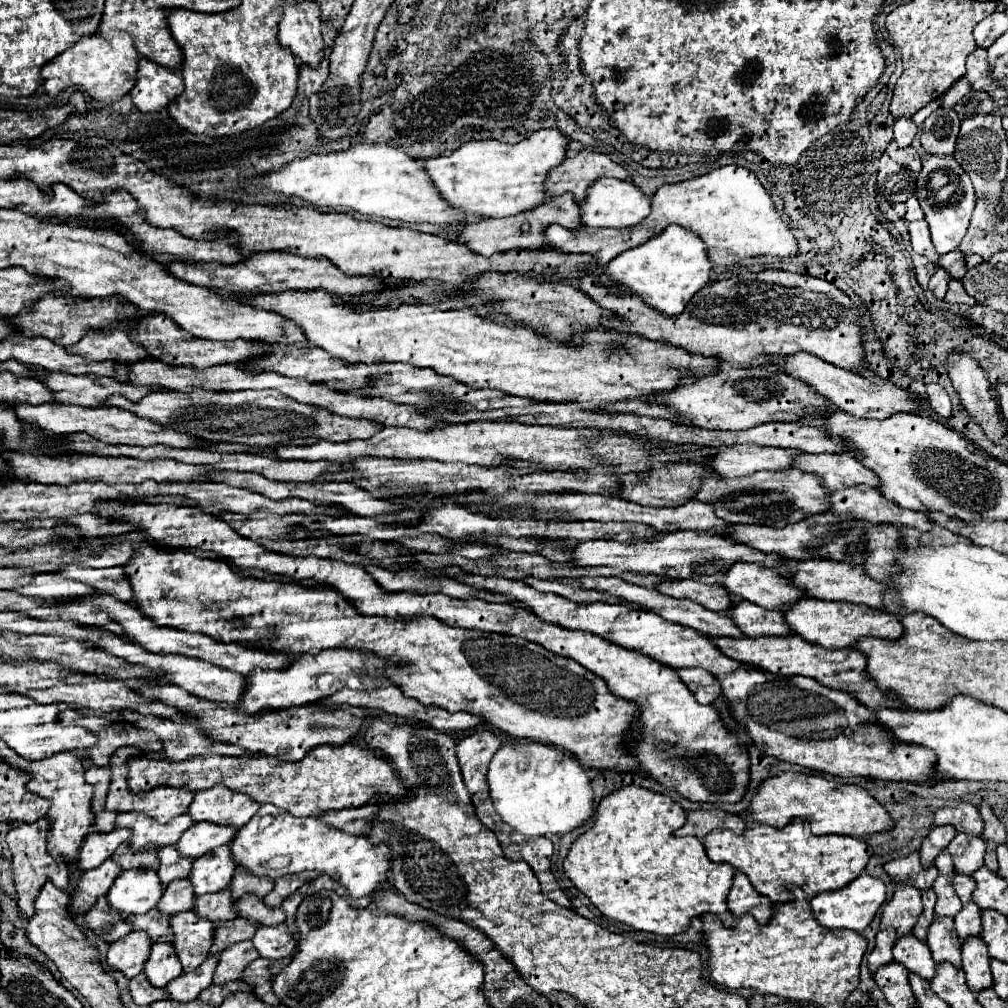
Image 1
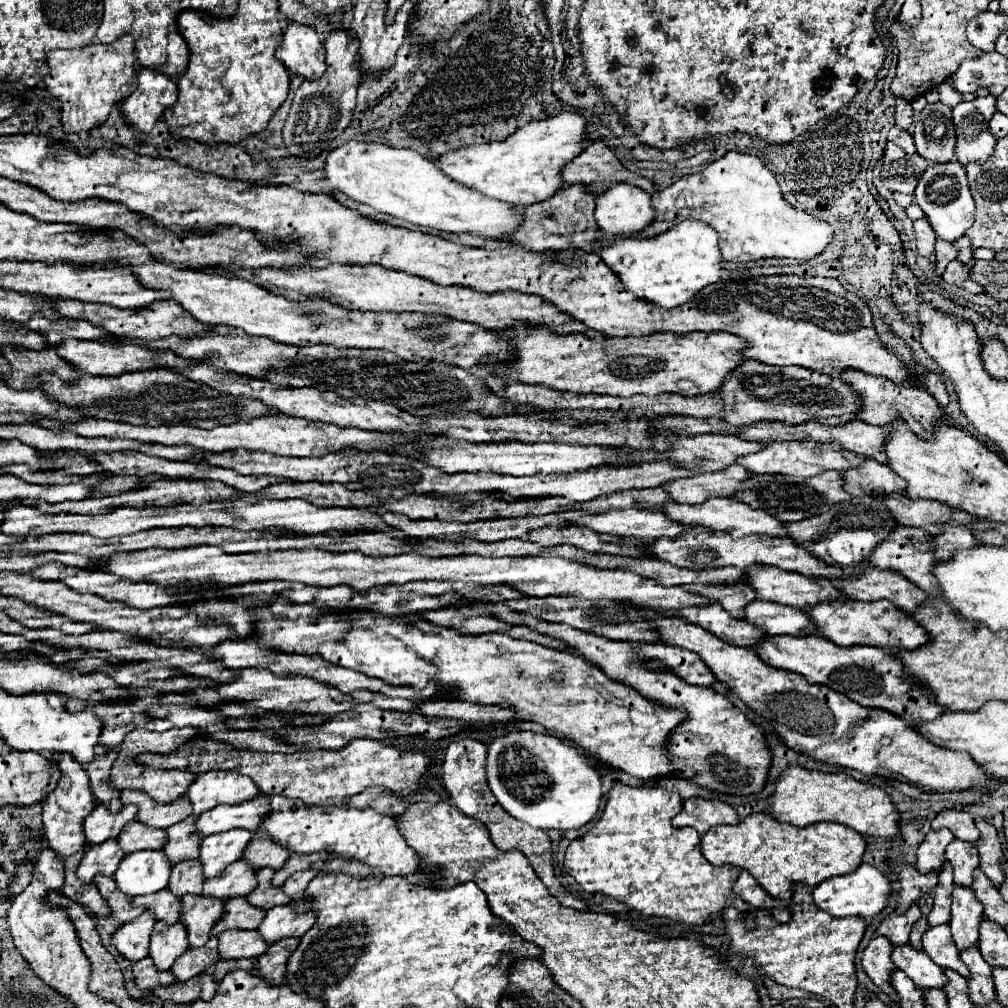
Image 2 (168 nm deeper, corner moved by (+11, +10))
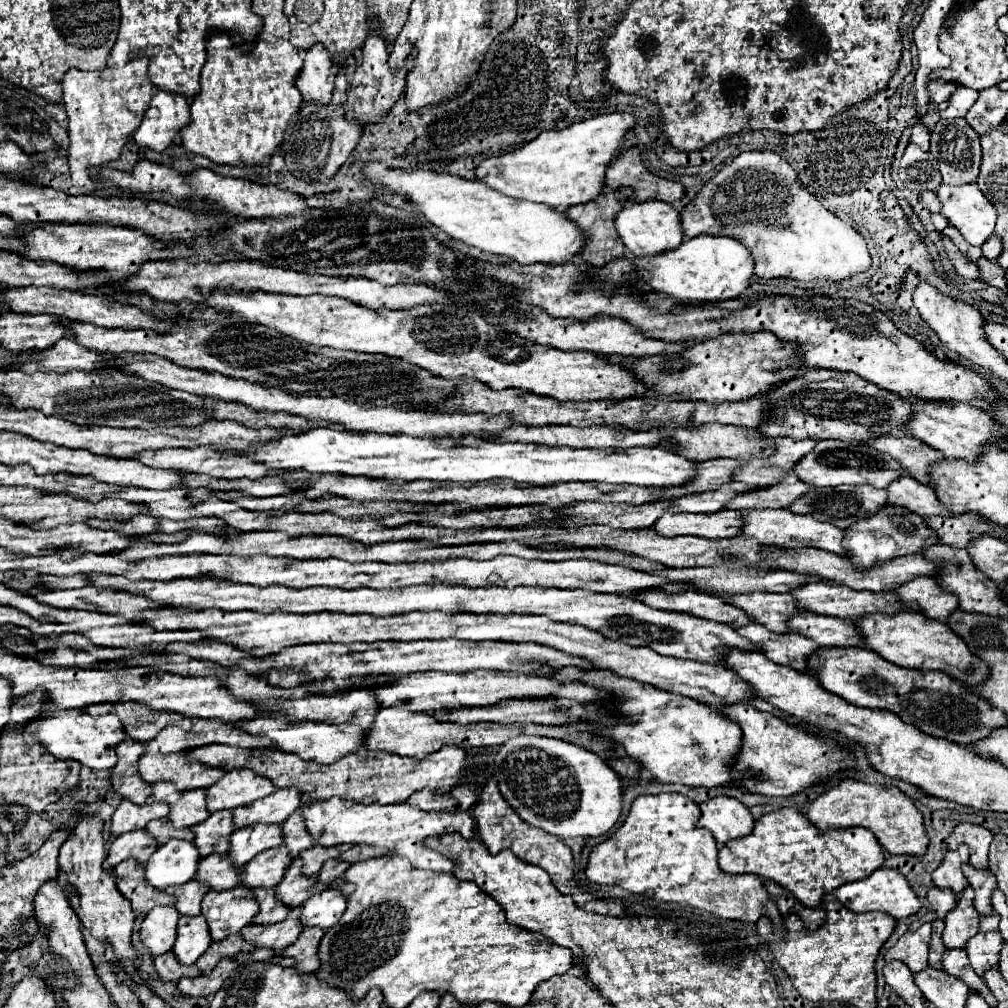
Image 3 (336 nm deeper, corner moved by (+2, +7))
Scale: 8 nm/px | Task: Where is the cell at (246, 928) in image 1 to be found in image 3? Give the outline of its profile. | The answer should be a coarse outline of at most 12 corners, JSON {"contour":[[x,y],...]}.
{"contour":[[256,888],[258,924],[276,924],[290,912],[274,890]]}

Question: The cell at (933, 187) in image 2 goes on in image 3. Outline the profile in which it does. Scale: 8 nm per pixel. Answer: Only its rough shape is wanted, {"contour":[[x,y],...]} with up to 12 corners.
{"contour":[[940,184],[942,214],[972,246],[992,236],[996,208],[976,184]]}

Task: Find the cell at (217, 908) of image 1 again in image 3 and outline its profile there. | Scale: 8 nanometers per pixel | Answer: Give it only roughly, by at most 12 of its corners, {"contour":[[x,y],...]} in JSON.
{"contour":[[282,846],[242,868],[240,884],[274,888],[294,858]]}

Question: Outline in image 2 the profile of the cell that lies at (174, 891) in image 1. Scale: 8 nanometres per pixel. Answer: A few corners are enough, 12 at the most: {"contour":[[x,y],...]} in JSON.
{"contour":[[199,861],[173,865],[167,891],[183,897],[201,893]]}

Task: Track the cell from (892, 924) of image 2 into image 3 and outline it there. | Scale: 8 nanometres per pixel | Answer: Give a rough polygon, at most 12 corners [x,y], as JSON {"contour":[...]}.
{"contour":[[932,924],[906,932],[886,962],[900,960],[914,974],[928,968]]}

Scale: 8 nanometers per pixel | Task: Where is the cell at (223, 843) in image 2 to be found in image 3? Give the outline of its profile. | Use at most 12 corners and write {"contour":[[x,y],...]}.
{"contour":[[252,824],[236,830],[228,858],[244,866],[280,846],[280,826]]}

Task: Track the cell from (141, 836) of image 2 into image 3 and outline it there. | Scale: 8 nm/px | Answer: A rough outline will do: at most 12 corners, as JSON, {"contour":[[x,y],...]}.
{"contour":[[166,818],[152,820],[146,830],[166,844],[172,838],[194,840],[194,832],[176,830]]}

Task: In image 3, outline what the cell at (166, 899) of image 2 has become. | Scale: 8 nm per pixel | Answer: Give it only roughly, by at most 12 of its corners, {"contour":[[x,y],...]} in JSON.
{"contour":[[190,880],[166,892],[182,916],[198,916],[208,884]]}

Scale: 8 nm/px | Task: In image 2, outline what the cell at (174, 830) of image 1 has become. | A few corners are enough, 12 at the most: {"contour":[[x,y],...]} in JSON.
{"contour":[[121,791],[121,803],[139,807],[137,821],[167,829],[191,815],[185,795],[161,805],[141,791]]}

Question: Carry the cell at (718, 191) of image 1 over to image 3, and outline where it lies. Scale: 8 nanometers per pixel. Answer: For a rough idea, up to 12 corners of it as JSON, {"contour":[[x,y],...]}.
{"contour":[[742,152],[682,210],[756,276],[842,282],[864,236],[776,152]]}

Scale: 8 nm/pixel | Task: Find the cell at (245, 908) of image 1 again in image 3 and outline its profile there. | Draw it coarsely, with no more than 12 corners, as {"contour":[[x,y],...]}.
{"contour":[[296,858],[276,886],[278,898],[290,908],[302,906],[330,884],[302,874]]}

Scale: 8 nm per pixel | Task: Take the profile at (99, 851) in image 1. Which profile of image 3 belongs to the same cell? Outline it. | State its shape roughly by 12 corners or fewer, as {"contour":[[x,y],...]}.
{"contour":[[122,800],[112,816],[112,834],[140,830],[168,816],[166,802],[142,806]]}

